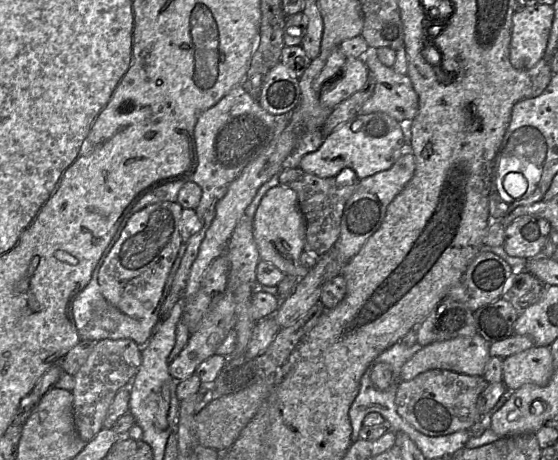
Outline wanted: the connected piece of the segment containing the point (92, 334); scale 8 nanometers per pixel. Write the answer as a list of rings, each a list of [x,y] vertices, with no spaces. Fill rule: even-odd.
[[[105,256],[100,258],[91,275],[89,283],[73,300],[71,306],[72,322],[78,332],[80,341],[99,342],[102,340],[126,339],[135,342],[141,348],[147,344],[152,336],[152,333],[159,322],[159,314],[162,305],[168,294],[165,294],[165,291],[162,291],[160,300],[154,312],[148,318],[134,319],[123,314],[119,309],[107,302],[100,293],[97,277],[104,259]]]

